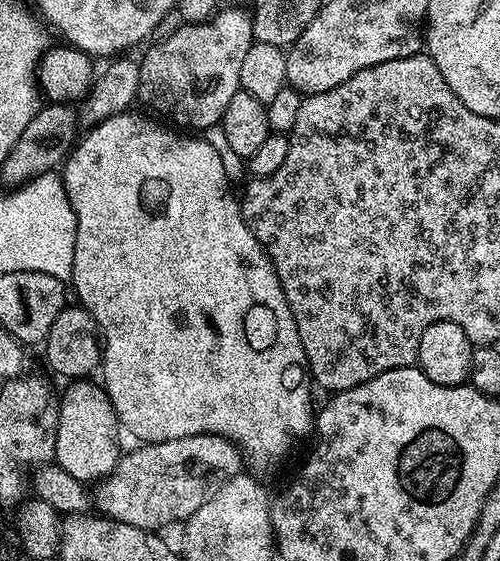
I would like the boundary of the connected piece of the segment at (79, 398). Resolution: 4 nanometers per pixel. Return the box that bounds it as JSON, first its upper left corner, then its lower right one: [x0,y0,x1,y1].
[54,379,121,483]

